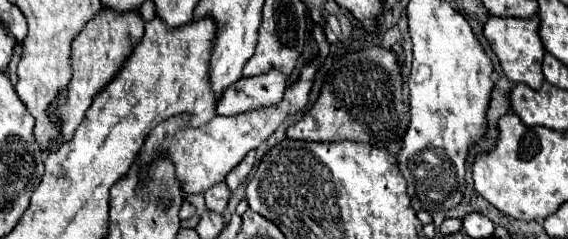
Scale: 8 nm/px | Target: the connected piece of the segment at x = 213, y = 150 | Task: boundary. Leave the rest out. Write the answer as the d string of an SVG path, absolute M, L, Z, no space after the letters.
M316 24L312 34L314 34L314 40L318 42L318 56L302 68L300 78L294 84L286 86L286 92L284 92L284 98L282 98L280 104L268 106L268 108L248 110L248 112L242 112L242 114L236 114L236 116L216 116L208 124L198 126L198 128L190 126L190 120L192 120L190 114L178 114L174 118L168 118L152 130L152 136L146 138L146 144L140 150L144 172L146 172L150 160L154 158L156 152L168 150L172 162L176 164L176 174L184 182L184 186L182 186L184 194L206 192L216 182L224 180L224 176L244 158L244 154L248 154L250 150L256 150L290 114L300 112L306 106L310 88L314 84L314 78L316 78L316 72L320 70L322 62L326 60L328 48L330 48L330 44L324 36L324 26L322 24Z

